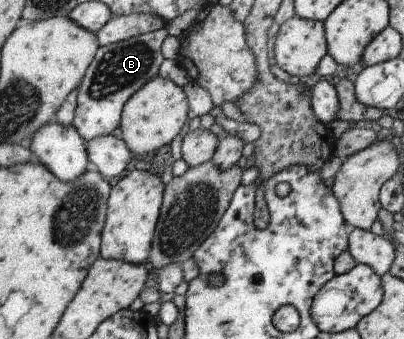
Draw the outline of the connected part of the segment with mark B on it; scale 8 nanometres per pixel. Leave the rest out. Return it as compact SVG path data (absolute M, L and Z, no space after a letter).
M166 25L152 33L137 35L121 42L97 47L93 60L85 69L79 82L72 125L77 134L87 142L99 135L113 132L120 126L120 114L125 101L139 90L143 83L155 78L162 61L161 41L165 38Z

